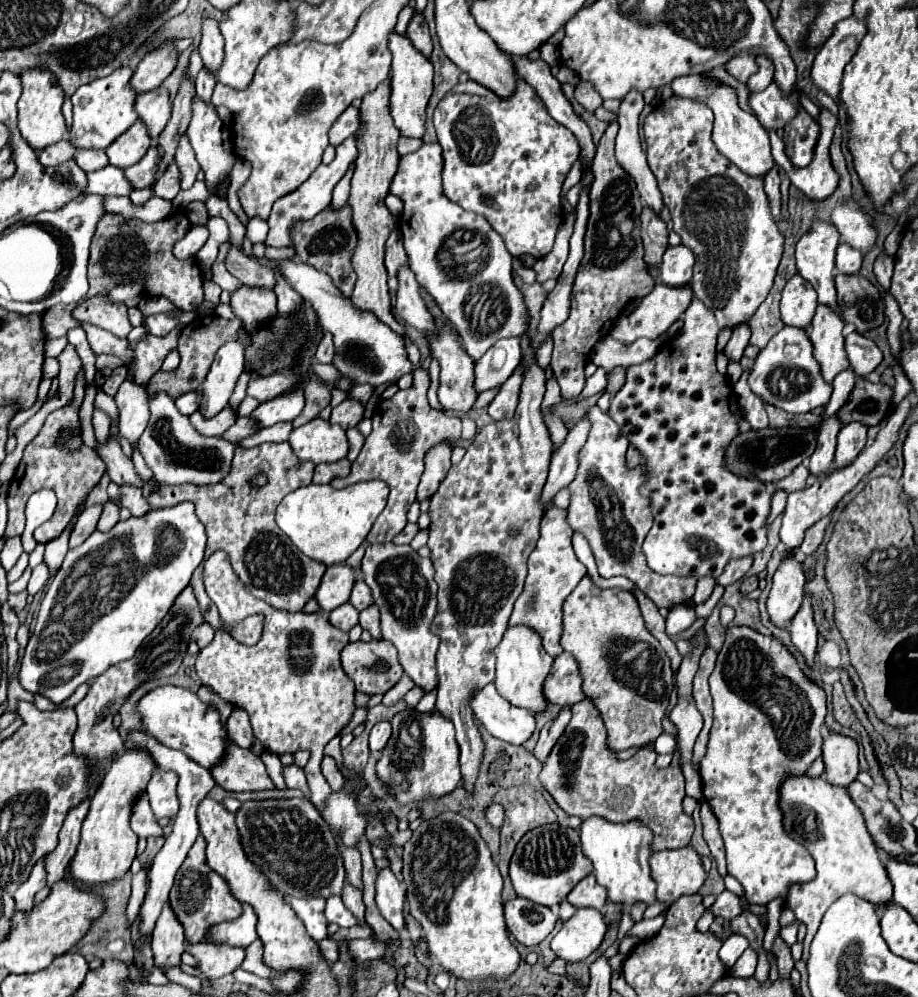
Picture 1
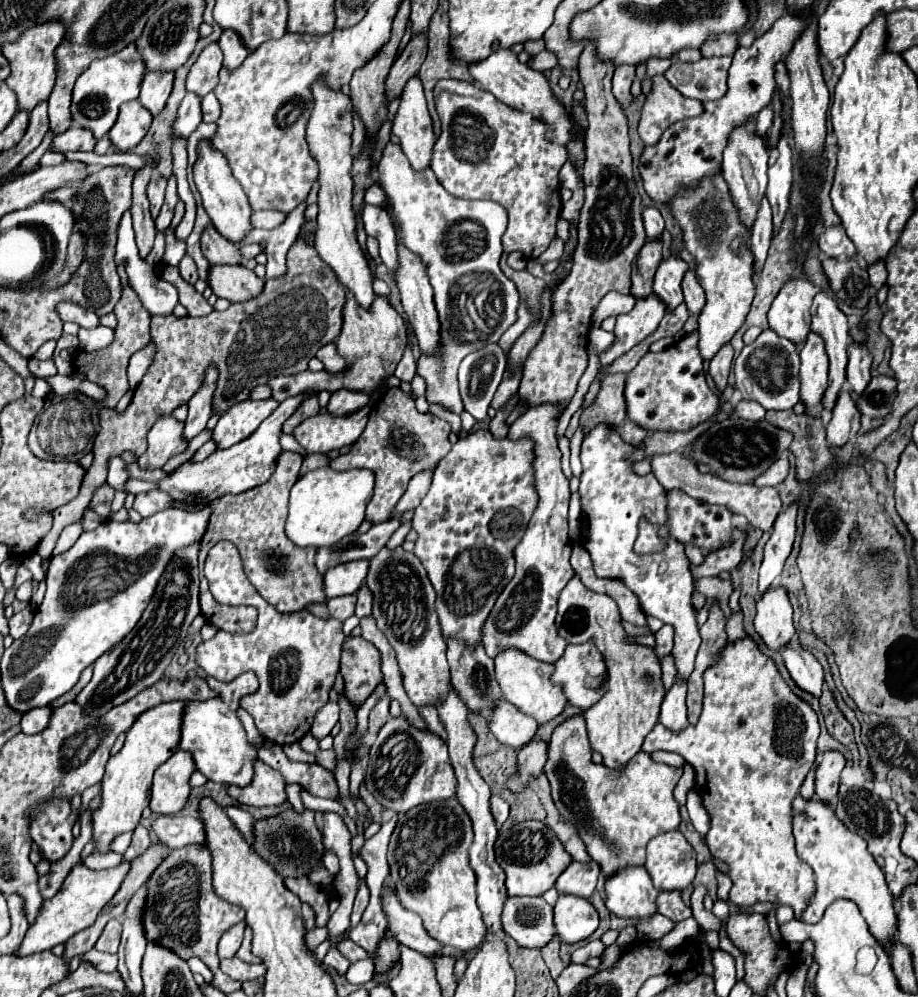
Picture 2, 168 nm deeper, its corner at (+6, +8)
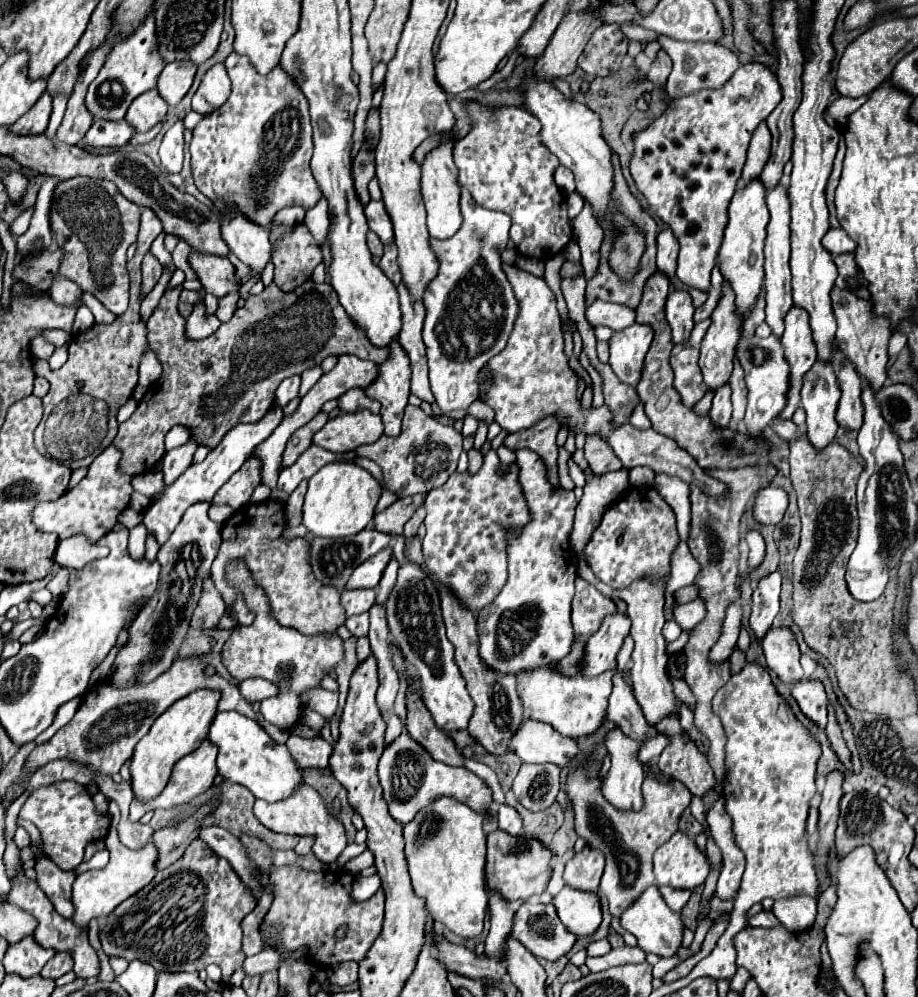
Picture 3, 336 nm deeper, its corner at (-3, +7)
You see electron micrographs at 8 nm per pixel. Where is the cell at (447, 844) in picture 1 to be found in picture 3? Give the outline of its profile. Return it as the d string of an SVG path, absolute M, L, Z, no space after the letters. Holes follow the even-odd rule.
M441 798L417 812L415 820L403 826L405 856L413 890L427 900L429 916L463 938L475 938L483 930L487 910L487 884L483 880L485 832L483 816L455 802Z

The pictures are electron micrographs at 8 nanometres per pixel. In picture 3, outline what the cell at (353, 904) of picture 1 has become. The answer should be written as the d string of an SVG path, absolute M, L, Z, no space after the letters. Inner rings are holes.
M301 784L295 790L295 796L281 800L281 802L263 802L263 800L255 800L255 816L259 818L259 822L263 826L267 826L273 832L279 834L297 834L297 836L313 836L315 844L313 844L313 854L321 860L321 862L331 862L339 856L339 852L347 846L347 838L345 838L345 828L341 824L341 820L337 816L333 816L327 806L325 800L307 784Z

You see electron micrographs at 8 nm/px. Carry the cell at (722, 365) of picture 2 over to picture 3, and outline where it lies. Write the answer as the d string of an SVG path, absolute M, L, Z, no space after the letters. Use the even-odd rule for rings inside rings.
M729 386L727 388L719 388L719 392L715 392L709 418L711 418L713 426L727 428L729 418L731 418L731 388Z

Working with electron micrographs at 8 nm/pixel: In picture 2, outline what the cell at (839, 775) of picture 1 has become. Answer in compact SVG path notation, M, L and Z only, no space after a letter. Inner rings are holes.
M824 751L822 763L818 765L816 771L816 797L822 801L832 803L838 795L838 785L840 785L840 773L846 765L846 757L840 751Z

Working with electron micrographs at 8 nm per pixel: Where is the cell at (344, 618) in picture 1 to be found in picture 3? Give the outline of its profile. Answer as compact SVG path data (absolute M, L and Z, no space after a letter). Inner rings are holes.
M359 588L359 590L345 590L341 592L341 604L347 612L347 616L367 612L375 604L375 590L369 588Z

